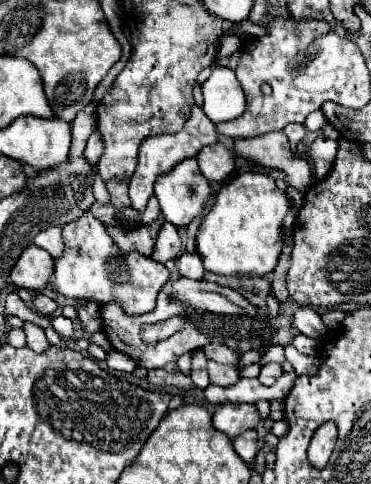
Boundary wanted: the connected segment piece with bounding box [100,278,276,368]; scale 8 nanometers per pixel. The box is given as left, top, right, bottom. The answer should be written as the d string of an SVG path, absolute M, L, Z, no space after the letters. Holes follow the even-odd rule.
M190 278L168 280L158 294L156 308L148 314L130 316L118 304L100 304L100 316L102 316L102 330L110 340L112 348L130 356L138 366L144 366L144 368L162 368L168 362L176 362L182 354L194 352L210 342L222 342L240 354L244 354L246 350L258 350L260 346L268 350L272 334L276 332L276 328L272 326L272 320L266 320L264 316L260 316L258 310L236 290L224 288L212 282L204 282L204 280L200 282L190 280ZM178 314L186 316L186 326L182 332L158 344L142 342L140 338L142 324L164 322Z

